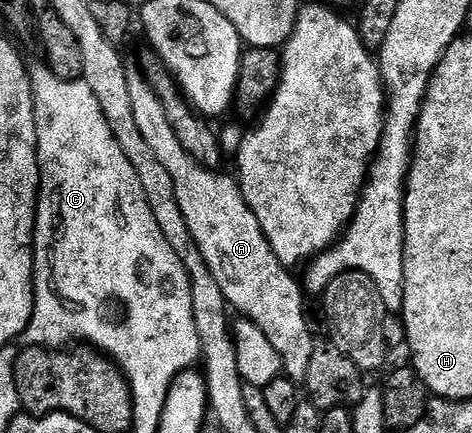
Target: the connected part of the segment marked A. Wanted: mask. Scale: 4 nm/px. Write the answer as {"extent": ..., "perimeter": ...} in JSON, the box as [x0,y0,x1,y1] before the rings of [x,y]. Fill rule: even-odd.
{"extent":[128,73,317,375],"perimeter":[[[128,73],[129,94],[133,96],[133,110],[139,117],[139,129],[151,143],[152,150],[175,181],[177,200],[181,204],[187,226],[195,237],[195,244],[203,253],[207,266],[215,273],[227,297],[228,307],[240,310],[256,326],[261,327],[283,360],[288,375],[306,375],[317,339],[311,335],[307,310],[303,307],[304,287],[292,271],[276,256],[253,208],[243,194],[242,185],[219,170],[210,170],[185,148],[175,131],[175,123],[166,103],[142,73]]]}

